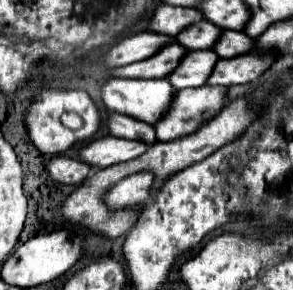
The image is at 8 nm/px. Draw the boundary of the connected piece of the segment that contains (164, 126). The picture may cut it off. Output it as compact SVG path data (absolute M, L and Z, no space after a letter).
M204 85L198 89L180 89L168 113L156 123L158 141L174 141L198 131L202 123L218 115L226 95L228 87Z

